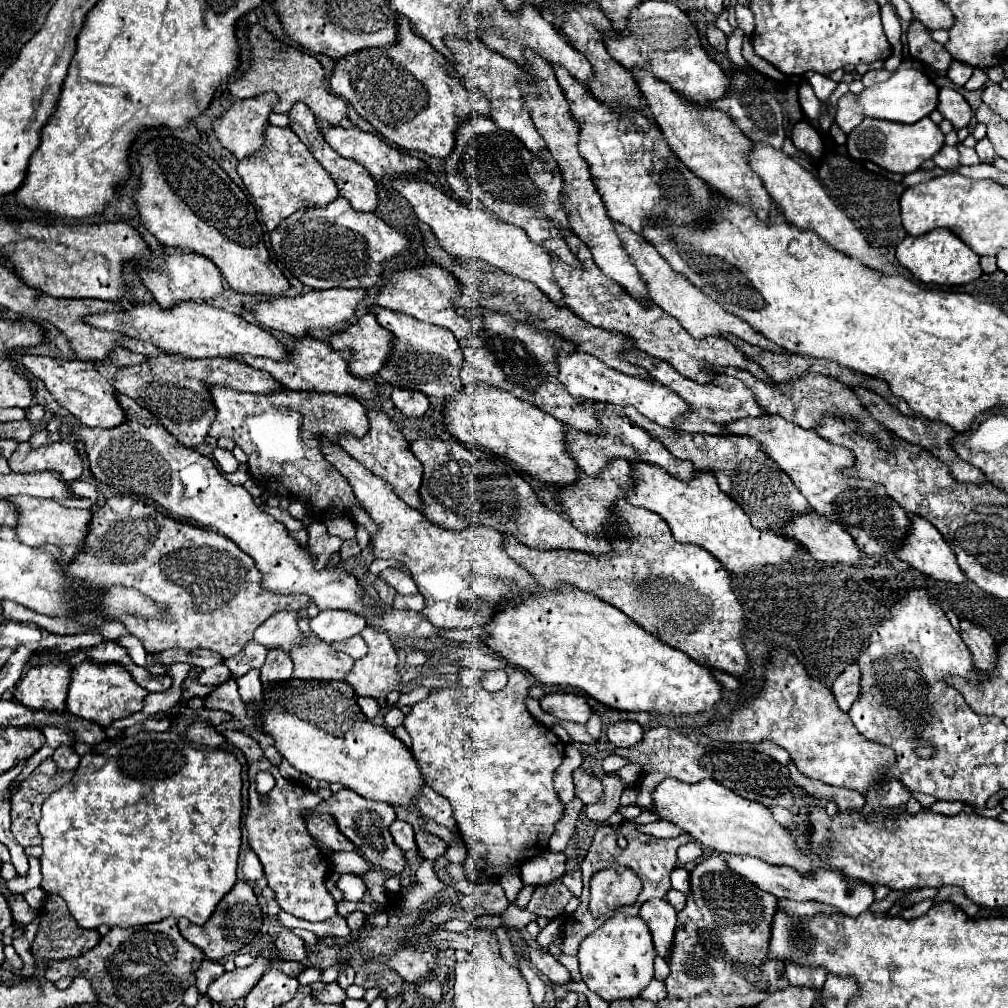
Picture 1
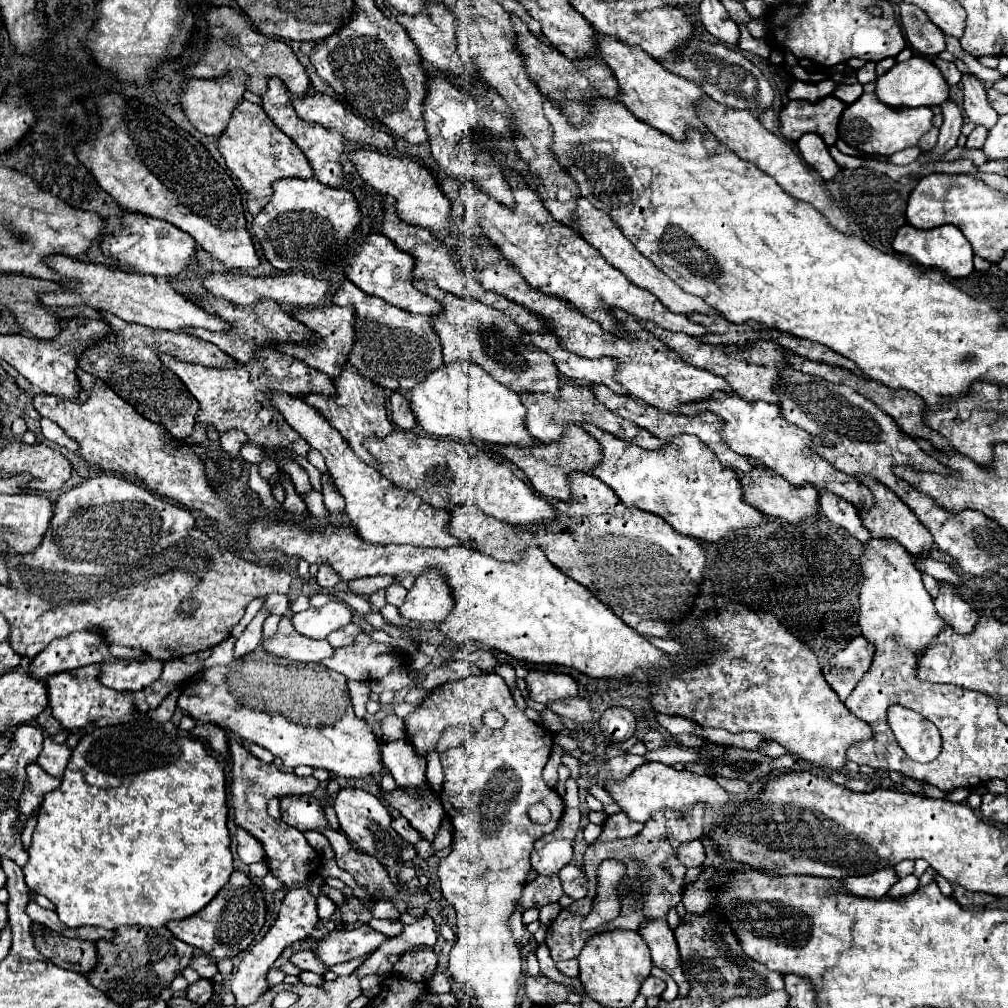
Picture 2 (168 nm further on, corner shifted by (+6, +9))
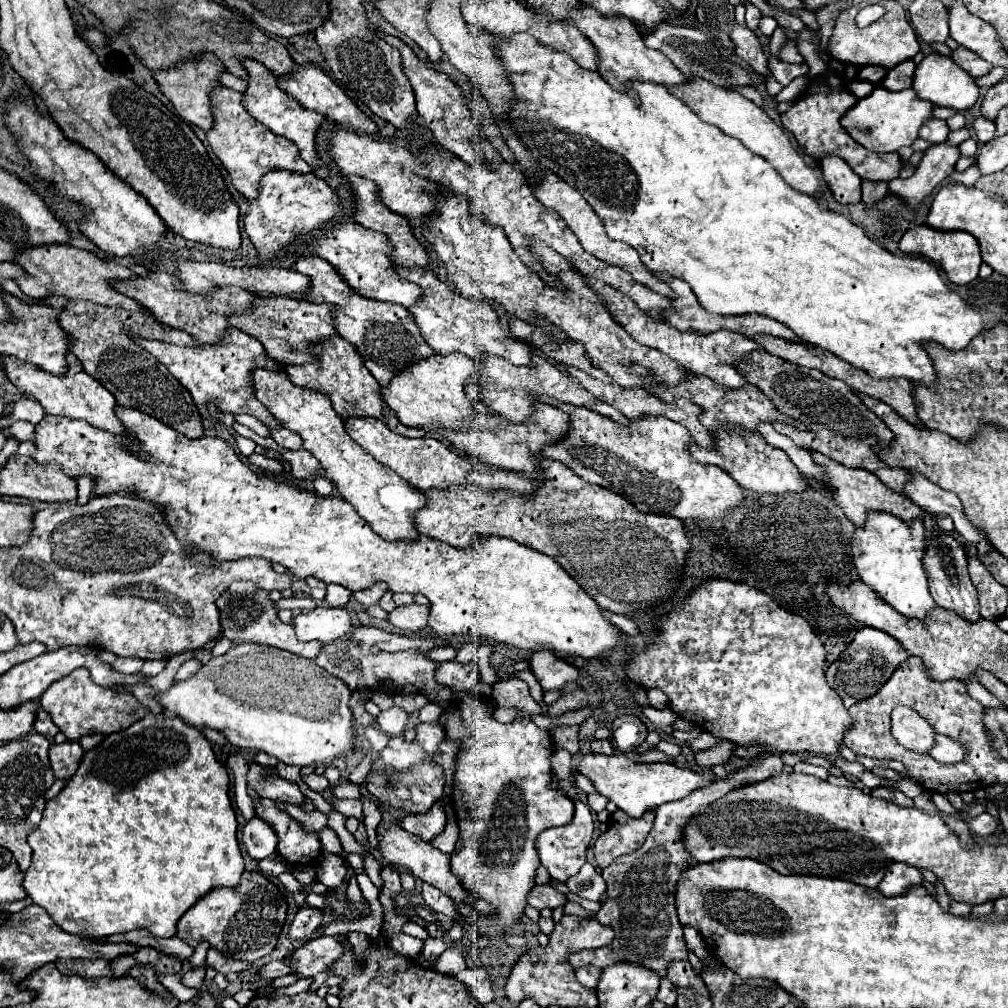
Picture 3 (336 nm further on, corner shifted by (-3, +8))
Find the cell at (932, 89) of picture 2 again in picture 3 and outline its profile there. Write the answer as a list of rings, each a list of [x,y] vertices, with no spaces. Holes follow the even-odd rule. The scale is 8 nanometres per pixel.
[[[928,54],[914,70],[914,78],[912,78],[912,90],[916,92],[916,96],[920,100],[928,100],[936,106],[944,106],[944,108],[954,108],[954,110],[966,110],[970,106],[974,106],[974,102],[978,100],[978,86],[974,82],[972,76],[968,76],[958,64],[954,64],[952,58],[946,58],[942,54]]]

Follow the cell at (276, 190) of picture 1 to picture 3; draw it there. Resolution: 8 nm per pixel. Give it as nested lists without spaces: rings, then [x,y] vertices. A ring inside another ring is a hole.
[[[216,88],[212,92],[212,114],[214,114],[214,128],[206,134],[212,150],[226,166],[232,184],[236,190],[246,196],[246,200],[258,198],[258,188],[262,176],[266,172],[278,168],[278,170],[290,170],[298,174],[310,174],[312,168],[300,158],[300,152],[294,142],[286,140],[284,136],[278,136],[270,132],[264,124],[254,120],[250,114],[246,114],[246,108],[242,104],[242,94],[234,92],[230,88]]]

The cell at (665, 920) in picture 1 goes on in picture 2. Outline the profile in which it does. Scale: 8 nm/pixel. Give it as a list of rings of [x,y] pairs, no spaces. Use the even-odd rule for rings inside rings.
[[[665,921],[645,923],[645,927],[641,927],[639,933],[651,951],[653,965],[663,969],[665,973],[669,973],[675,979],[675,983],[679,985],[679,997],[687,997],[689,981],[683,975],[681,957],[679,957],[677,943],[675,943],[675,937],[673,937],[673,931],[669,929],[669,925]]]

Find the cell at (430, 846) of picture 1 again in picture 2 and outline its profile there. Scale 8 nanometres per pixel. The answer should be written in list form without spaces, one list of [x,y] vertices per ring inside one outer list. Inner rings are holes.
[[[397,787],[391,793],[383,791],[383,801],[397,809],[403,817],[409,819],[411,827],[417,829],[427,841],[433,841],[439,823],[445,815],[443,805],[435,793],[425,791],[425,795],[415,793],[415,789],[401,789]]]

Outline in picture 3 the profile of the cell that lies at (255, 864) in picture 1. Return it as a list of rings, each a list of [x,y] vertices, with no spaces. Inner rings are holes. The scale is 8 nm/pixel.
[[[252,818],[242,830],[242,842],[244,842],[248,854],[252,856],[252,860],[260,862],[276,852],[278,838],[270,824],[266,824],[260,818]]]

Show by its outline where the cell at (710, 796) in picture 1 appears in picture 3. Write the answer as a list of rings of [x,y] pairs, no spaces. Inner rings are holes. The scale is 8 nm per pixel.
[[[586,754],[578,764],[578,772],[582,772],[586,778],[590,778],[594,782],[598,794],[606,796],[620,810],[624,810],[628,816],[634,816],[634,818],[642,816],[648,810],[654,810],[656,806],[660,806],[664,802],[682,800],[696,788],[704,788],[706,784],[712,784],[712,780],[708,776],[704,776],[702,772],[680,768],[670,762],[642,764],[642,762],[630,760],[626,756]]]

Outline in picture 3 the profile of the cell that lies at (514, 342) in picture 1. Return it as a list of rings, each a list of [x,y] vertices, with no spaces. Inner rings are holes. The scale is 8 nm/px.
[[[398,266],[396,272],[400,278],[414,282],[422,288],[420,304],[410,306],[410,314],[414,316],[416,324],[420,326],[426,342],[438,354],[446,356],[452,352],[462,352],[470,358],[500,356],[500,358],[504,358],[516,366],[532,366],[532,356],[534,356],[532,346],[514,338],[514,336],[504,336],[502,320],[498,320],[498,312],[492,304],[488,304],[484,300],[470,300],[470,298],[456,294],[442,280],[438,280],[432,270]]]

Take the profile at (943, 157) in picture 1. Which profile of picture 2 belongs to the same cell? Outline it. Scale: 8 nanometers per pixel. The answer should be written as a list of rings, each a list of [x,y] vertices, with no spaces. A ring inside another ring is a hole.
[[[931,127],[921,139],[919,139],[919,147],[921,147],[921,151],[929,151],[929,147],[933,147],[935,143],[937,143],[937,135],[939,135],[939,129],[937,127]]]

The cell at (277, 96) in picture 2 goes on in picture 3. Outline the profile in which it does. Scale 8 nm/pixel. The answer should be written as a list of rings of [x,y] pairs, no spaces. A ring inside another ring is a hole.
[[[246,60],[246,70],[250,74],[248,90],[244,92],[244,106],[246,106],[246,110],[258,122],[262,122],[264,126],[268,126],[274,134],[280,134],[284,138],[290,138],[298,146],[302,158],[312,168],[320,166],[320,162],[318,162],[318,150],[316,150],[316,136],[318,136],[318,130],[324,126],[326,116],[302,108],[296,100],[292,100],[286,92],[282,92],[278,88],[278,78],[264,64],[260,64],[256,60]]]

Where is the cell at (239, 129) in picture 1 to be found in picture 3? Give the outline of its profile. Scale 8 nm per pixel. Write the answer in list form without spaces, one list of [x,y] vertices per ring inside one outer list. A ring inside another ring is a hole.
[[[204,54],[198,56],[192,62],[186,64],[178,64],[174,68],[168,70],[158,70],[154,72],[154,78],[160,86],[160,90],[166,94],[166,98],[174,104],[176,112],[192,126],[202,128],[204,132],[208,132],[214,126],[214,116],[212,116],[212,104],[210,104],[210,92],[214,92],[214,88],[222,86],[220,84],[220,74],[226,68],[222,68],[222,62],[214,56],[214,54]]]

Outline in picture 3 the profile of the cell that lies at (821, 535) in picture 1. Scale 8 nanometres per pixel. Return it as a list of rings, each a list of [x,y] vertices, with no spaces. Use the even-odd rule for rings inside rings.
[[[718,432],[718,442],[712,452],[692,446],[690,454],[700,464],[714,464],[722,470],[726,470],[742,488],[752,492],[766,492],[766,494],[782,494],[782,492],[804,492],[808,488],[808,480],[798,468],[794,468],[792,460],[784,450],[778,450],[770,446],[760,434],[748,434],[748,432]]]

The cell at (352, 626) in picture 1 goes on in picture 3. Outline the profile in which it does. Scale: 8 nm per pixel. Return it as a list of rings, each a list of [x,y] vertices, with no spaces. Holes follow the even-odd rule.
[[[322,606],[308,614],[298,614],[294,618],[294,628],[298,640],[318,640],[326,644],[346,636],[352,630],[352,618],[346,608]]]

